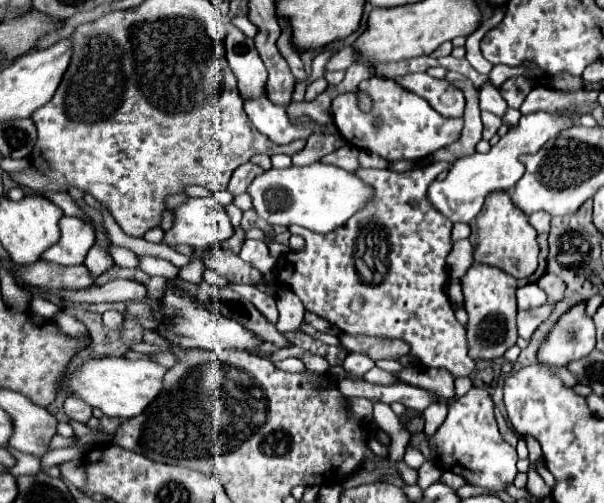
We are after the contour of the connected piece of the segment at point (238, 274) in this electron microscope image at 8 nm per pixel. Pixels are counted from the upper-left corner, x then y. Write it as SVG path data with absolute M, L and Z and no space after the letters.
M212 246L206 252L204 264L206 268L218 270L234 284L252 284L262 280L260 272L252 264L246 264L240 256L236 256L232 250L224 250L222 246Z

